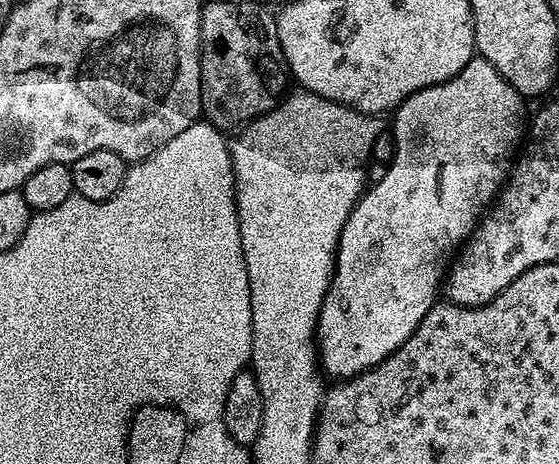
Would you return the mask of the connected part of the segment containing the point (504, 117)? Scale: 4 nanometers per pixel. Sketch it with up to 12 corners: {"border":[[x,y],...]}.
{"border":[[491,62],[395,109],[337,243],[319,364],[373,371],[438,303],[527,124]]}

